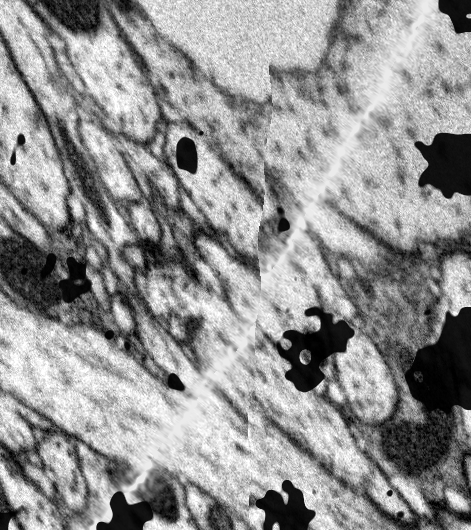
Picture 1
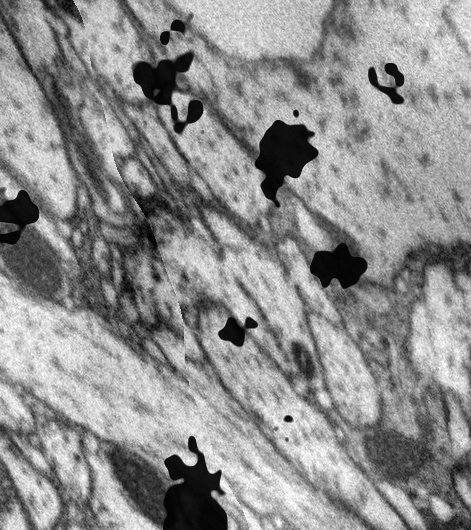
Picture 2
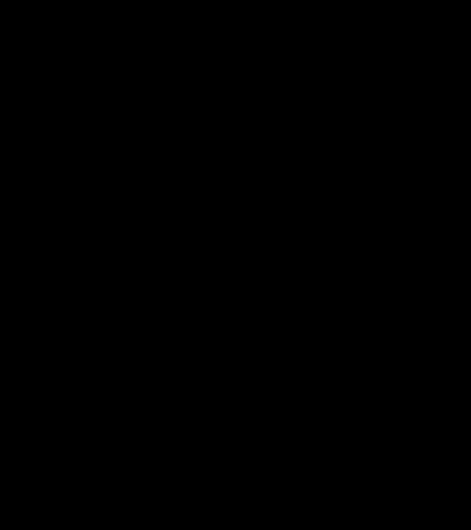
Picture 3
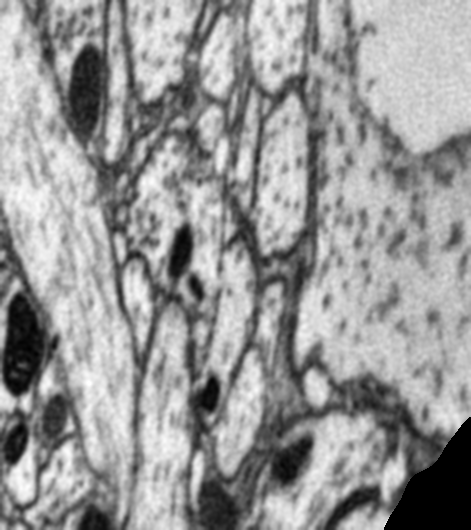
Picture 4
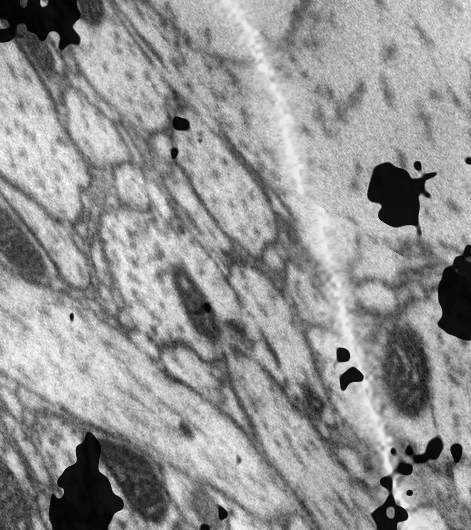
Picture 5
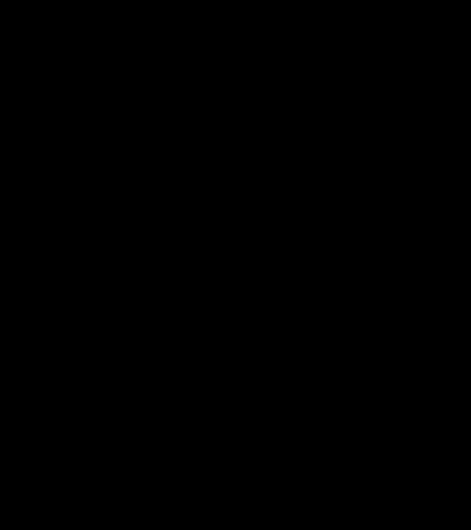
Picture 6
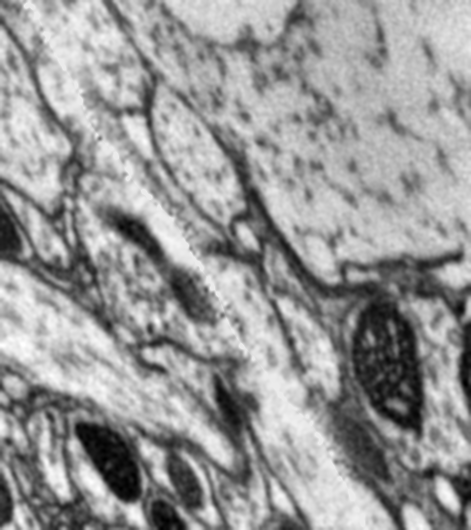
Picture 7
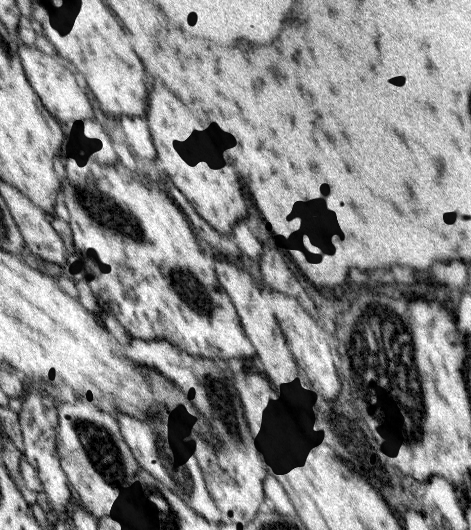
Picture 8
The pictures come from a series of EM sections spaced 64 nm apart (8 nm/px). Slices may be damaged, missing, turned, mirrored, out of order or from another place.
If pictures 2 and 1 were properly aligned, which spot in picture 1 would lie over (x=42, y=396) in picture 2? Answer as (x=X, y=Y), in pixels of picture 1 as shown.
(x=32, y=405)

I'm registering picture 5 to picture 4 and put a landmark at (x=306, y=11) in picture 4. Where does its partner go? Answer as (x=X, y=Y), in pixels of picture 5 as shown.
(x=137, y=44)

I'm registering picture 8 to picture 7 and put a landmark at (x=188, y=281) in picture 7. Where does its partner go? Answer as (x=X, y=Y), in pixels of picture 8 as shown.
(x=182, y=277)

